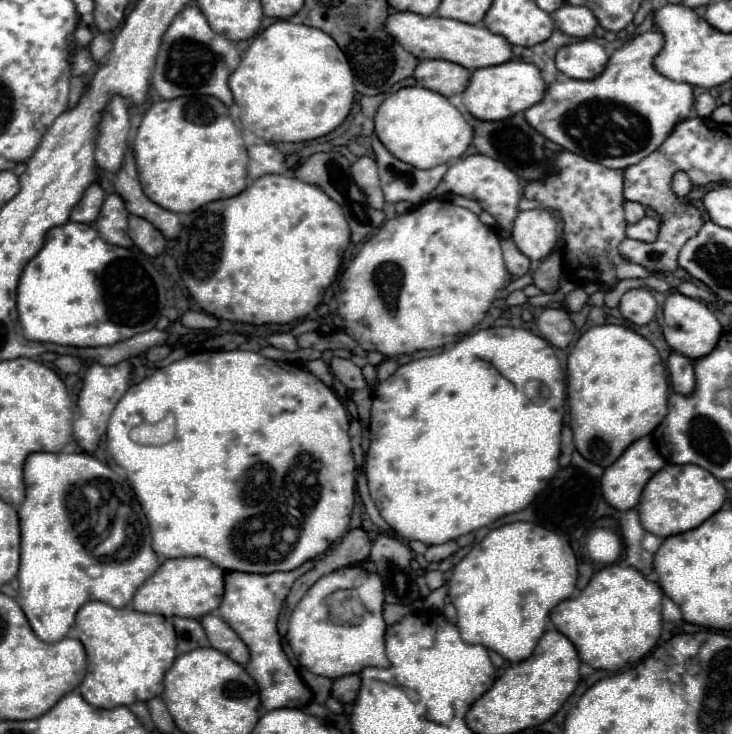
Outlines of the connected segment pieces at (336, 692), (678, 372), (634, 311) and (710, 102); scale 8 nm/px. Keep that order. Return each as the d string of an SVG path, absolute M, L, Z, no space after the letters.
M346 675L346 677L340 677L334 681L332 685L332 697L338 699L340 703L352 703L358 695L358 689L360 689L362 681L360 681L360 675Z
M672 353L668 357L668 371L670 371L670 383L676 393L688 395L694 389L694 369L692 361L688 357L682 357L680 353Z
M632 289L624 293L618 309L634 325L646 325L656 315L656 299L648 289Z
M702 93L698 99L696 99L696 111L700 117L710 117L712 111L716 107L716 101L710 93Z

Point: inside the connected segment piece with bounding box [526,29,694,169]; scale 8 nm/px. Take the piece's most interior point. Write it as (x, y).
(617, 119)

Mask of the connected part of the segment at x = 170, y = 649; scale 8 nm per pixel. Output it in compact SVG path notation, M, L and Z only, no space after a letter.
M88 601L76 613L72 635L82 641L88 657L88 673L80 683L80 695L94 707L114 709L136 701L150 701L162 689L162 677L176 657L176 631L172 619L148 615L132 607L116 609L102 601Z

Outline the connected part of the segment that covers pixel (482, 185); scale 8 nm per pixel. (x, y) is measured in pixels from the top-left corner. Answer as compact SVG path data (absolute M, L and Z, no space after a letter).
M470 155L470 157L462 157L458 161L454 161L448 167L448 173L444 175L442 183L432 191L432 199L444 197L448 193L478 201L480 207L496 219L500 229L508 231L508 229L512 229L512 223L518 215L518 201L522 197L522 187L520 187L518 175L510 173L510 169L506 169L506 165L502 165L502 161L494 161L492 157L486 157L486 155Z

